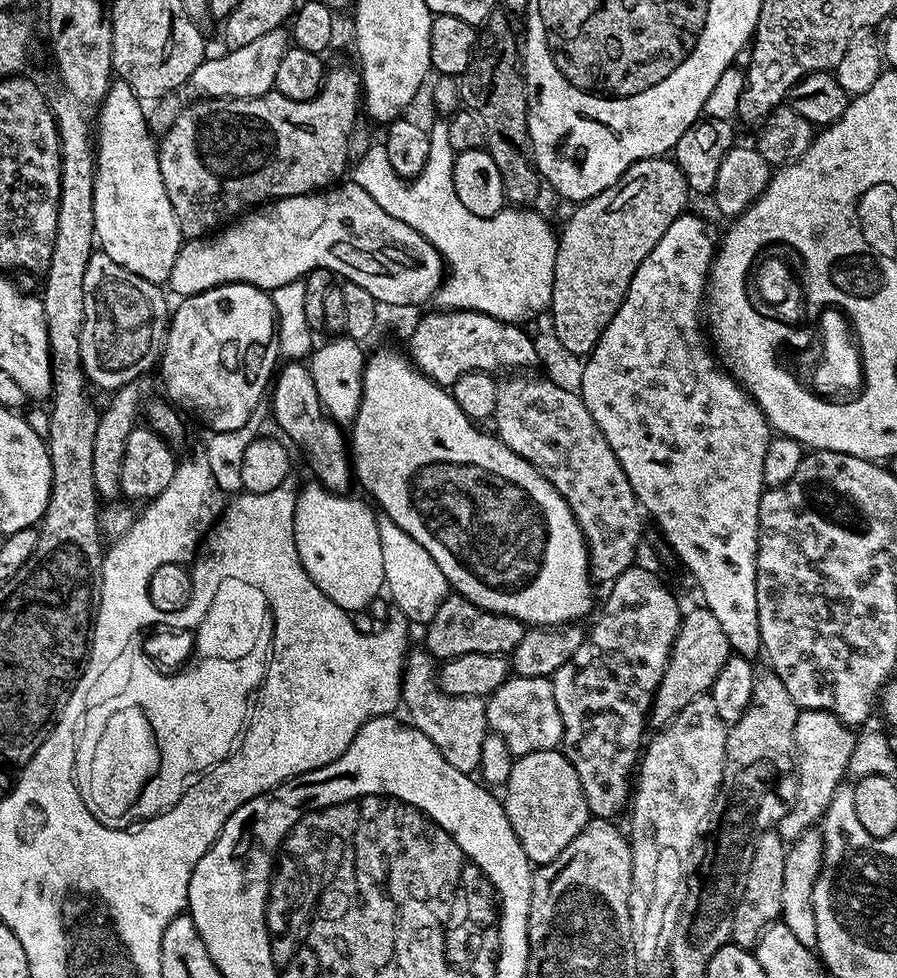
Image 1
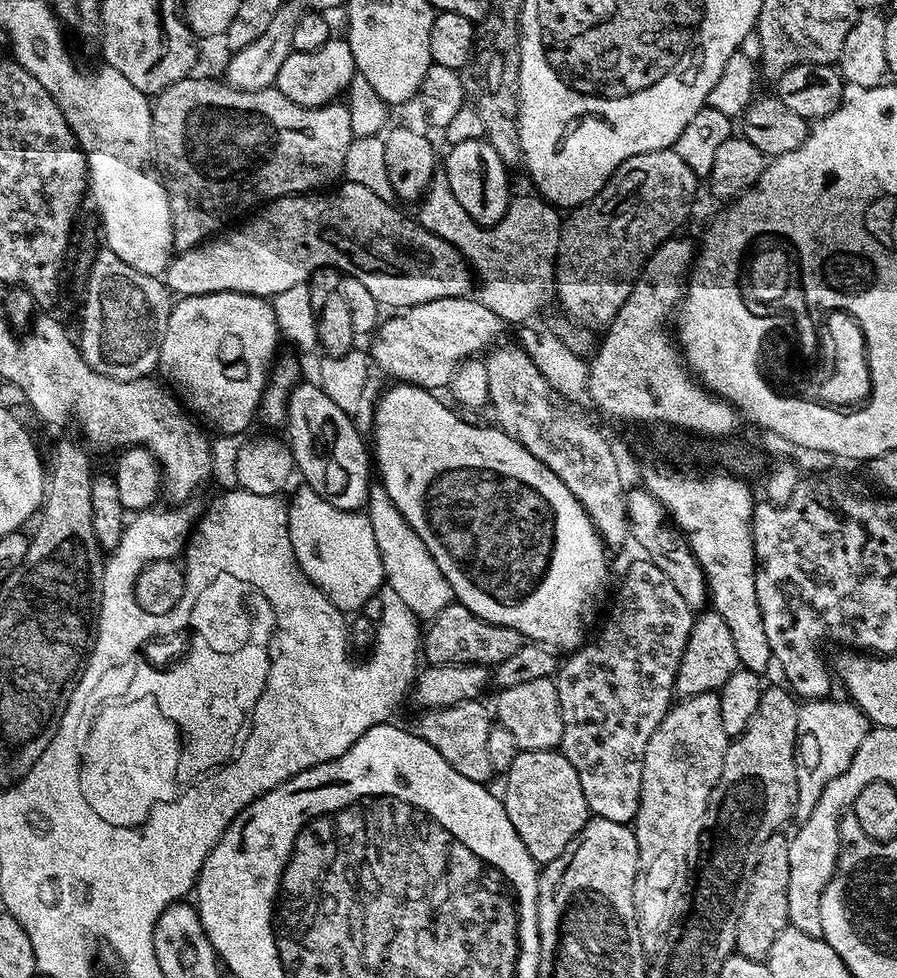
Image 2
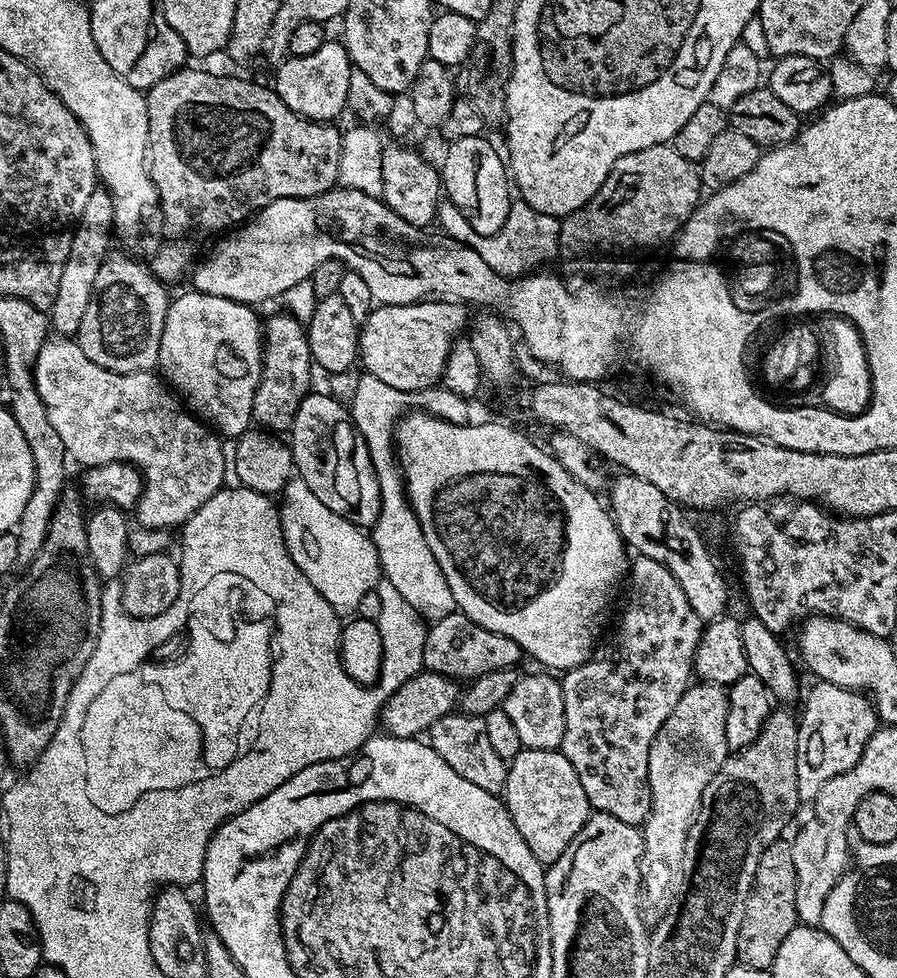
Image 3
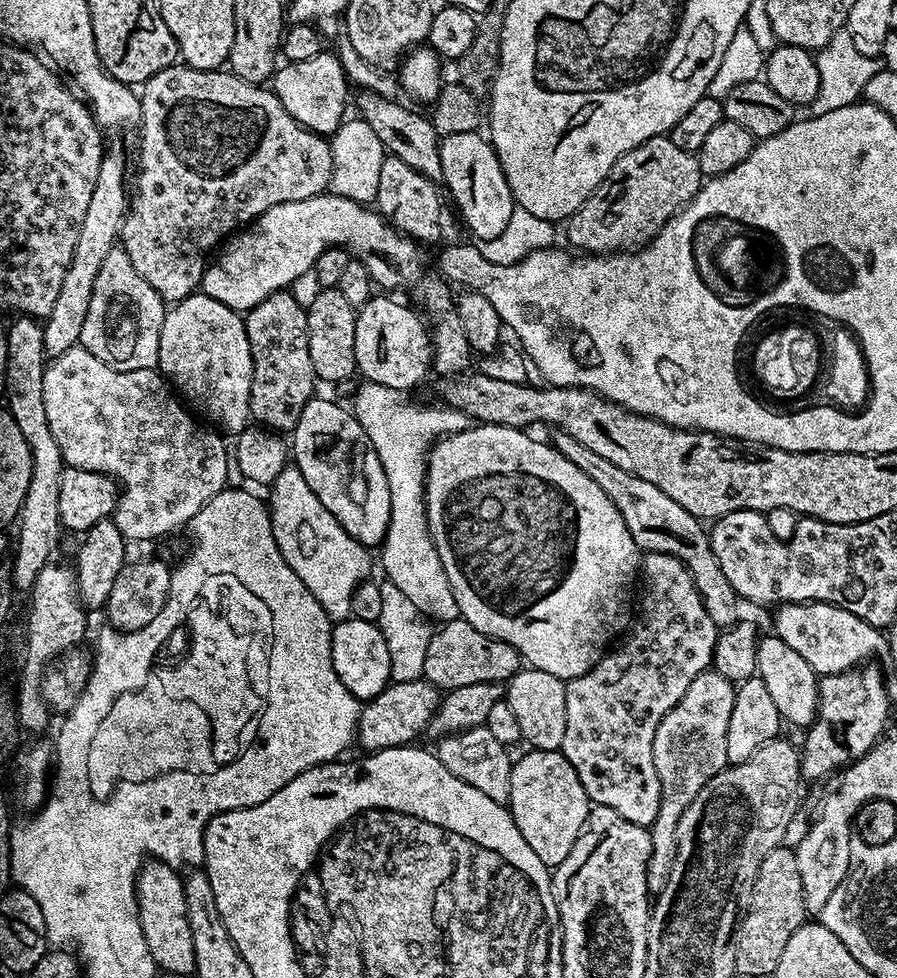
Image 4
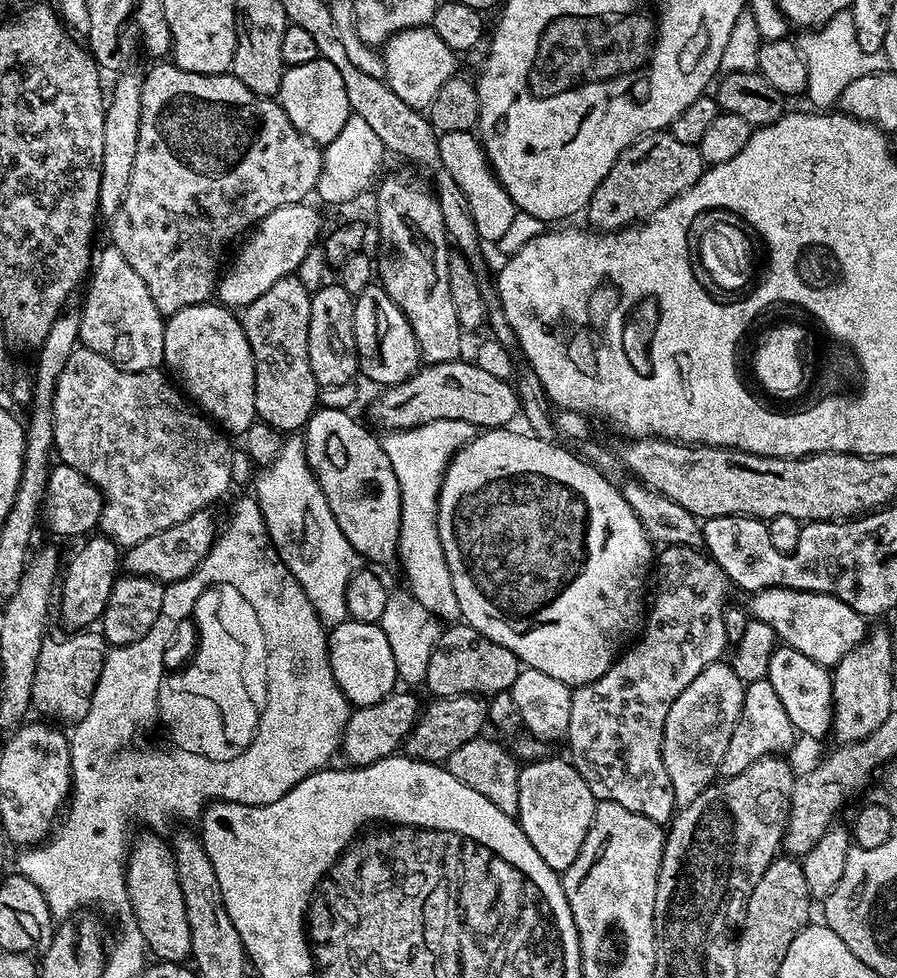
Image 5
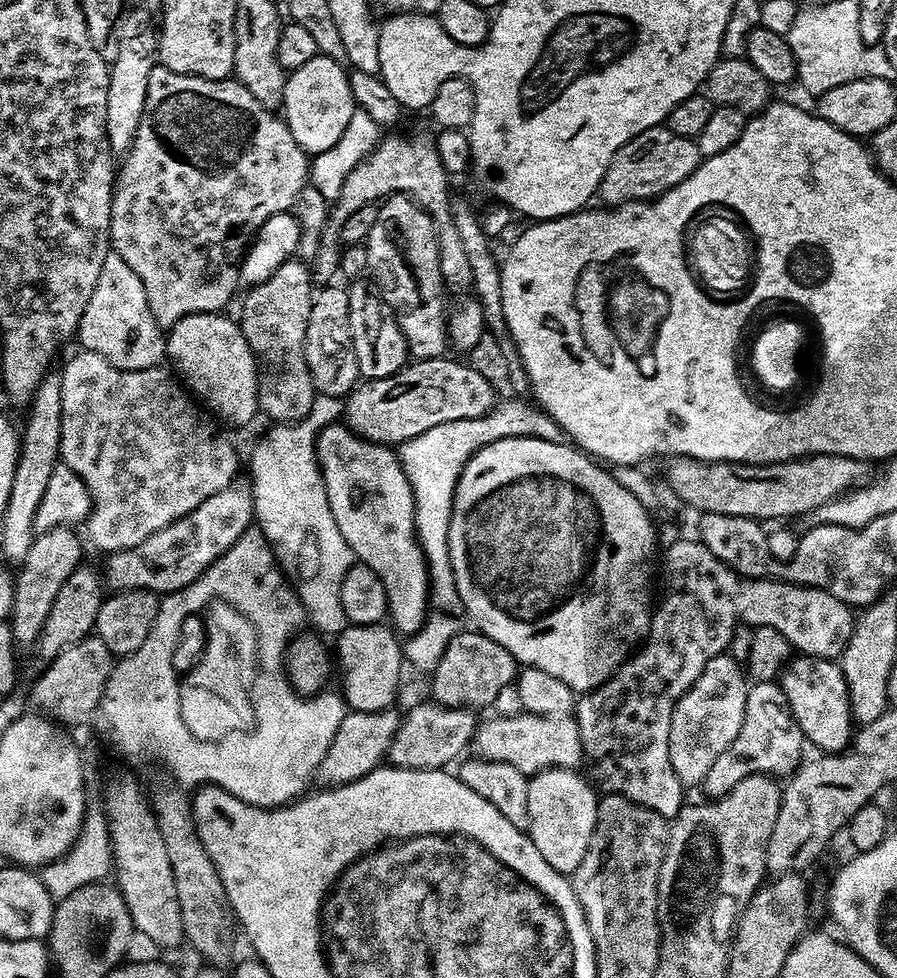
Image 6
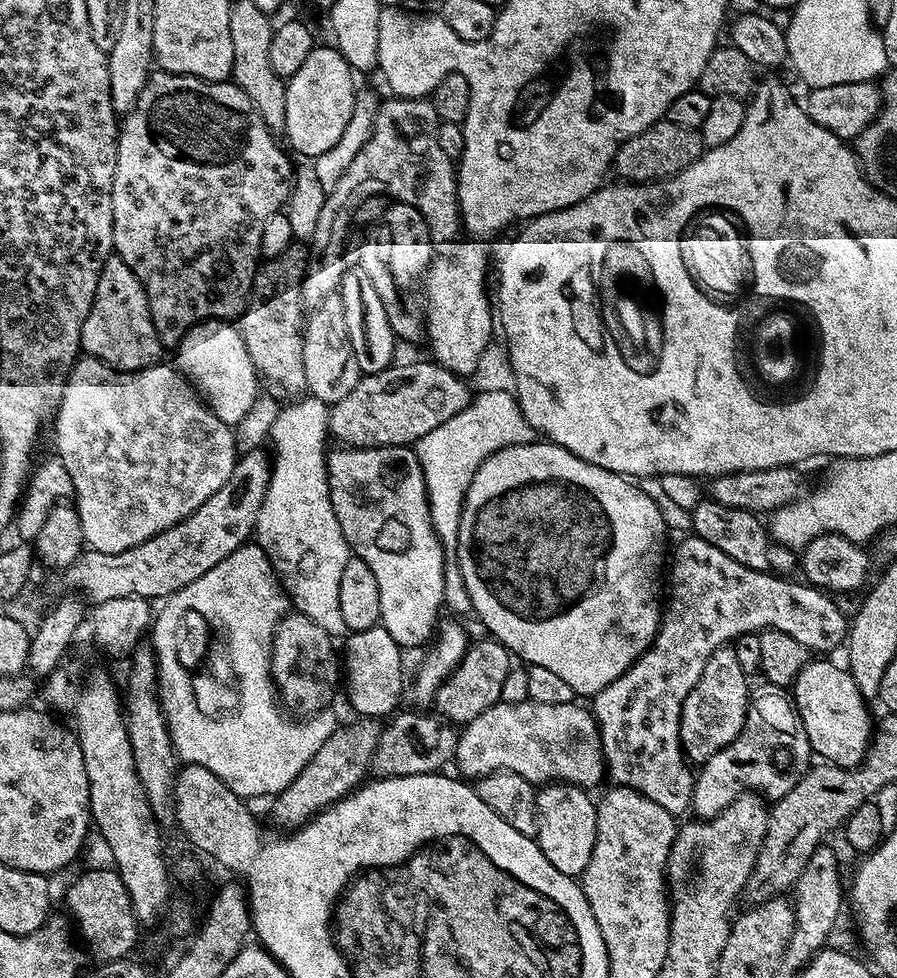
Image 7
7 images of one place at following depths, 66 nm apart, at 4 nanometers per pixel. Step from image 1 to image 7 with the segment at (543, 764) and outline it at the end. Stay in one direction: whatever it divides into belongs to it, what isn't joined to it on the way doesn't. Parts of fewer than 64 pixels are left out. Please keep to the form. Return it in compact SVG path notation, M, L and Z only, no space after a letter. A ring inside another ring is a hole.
M553 782L536 793L538 830L534 839L542 854L546 854L546 862L550 862L554 870L562 870L562 874L573 878L583 876L590 854L594 854L597 801L588 796L591 795L585 789L563 782Z

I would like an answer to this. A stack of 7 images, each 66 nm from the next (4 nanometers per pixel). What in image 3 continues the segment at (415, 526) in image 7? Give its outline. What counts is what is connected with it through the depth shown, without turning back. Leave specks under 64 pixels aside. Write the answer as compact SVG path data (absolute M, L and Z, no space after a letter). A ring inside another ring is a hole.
M313 391L300 403L290 429L295 475L304 480L334 514L359 528L371 529L379 516L380 494L367 444L352 421L349 409L335 396L321 392Z

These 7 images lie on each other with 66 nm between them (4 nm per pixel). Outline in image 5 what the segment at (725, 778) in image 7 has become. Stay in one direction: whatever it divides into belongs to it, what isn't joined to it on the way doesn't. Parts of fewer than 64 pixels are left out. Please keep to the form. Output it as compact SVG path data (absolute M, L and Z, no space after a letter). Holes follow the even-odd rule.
M766 678L755 680L745 687L742 714L734 726L734 734L730 734L730 746L726 746L726 758L722 758L720 772L725 777L742 774L742 770L754 766L754 762L762 758L784 754L795 740L798 740L798 733L790 722L790 714L786 714L782 707L774 686L770 686Z

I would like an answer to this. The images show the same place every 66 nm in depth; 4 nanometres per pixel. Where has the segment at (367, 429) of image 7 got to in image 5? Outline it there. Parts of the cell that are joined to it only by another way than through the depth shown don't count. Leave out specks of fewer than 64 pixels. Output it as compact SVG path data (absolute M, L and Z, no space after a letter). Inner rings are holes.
M467 359L442 362L441 364L424 364L416 369L410 378L385 387L384 392L368 408L368 416L381 430L405 429L422 426L424 423L438 419L461 419L472 423L476 430L500 430L520 412L520 399L516 389L500 376L495 376L488 368L479 368L476 364L467 364Z

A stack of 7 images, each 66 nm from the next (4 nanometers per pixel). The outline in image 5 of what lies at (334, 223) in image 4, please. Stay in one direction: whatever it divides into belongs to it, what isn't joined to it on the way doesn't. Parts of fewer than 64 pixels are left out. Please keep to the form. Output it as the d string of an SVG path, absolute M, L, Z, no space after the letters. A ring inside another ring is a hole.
M301 202L282 206L278 210L266 214L266 218L262 218L259 224L251 229L250 235L243 241L245 244L244 249L240 252L240 257L233 262L232 268L223 269L218 281L219 303L232 310L242 310L250 302L254 302L254 298L258 298L258 294L266 294L266 290L270 290L270 286L274 286L274 282L291 276L297 271L299 264L306 258L307 252L322 236L320 216L310 205L311 203Z

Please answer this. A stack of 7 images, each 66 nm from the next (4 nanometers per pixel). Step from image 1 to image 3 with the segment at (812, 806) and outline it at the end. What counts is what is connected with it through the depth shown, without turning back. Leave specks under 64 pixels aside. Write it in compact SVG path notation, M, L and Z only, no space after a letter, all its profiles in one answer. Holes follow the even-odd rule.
M823 682L813 685L804 700L804 713L801 711L798 716L796 773L798 794L804 802L815 801L818 790L830 778L838 778L838 774L850 770L862 758L866 742L870 742L878 727L876 707L865 693Z

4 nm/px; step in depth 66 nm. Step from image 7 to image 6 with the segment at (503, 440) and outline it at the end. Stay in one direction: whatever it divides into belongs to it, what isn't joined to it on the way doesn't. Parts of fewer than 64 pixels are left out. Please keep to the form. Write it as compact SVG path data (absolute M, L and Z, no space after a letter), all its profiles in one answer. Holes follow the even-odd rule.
M522 398L511 399L499 401L482 418L444 422L426 430L426 433L420 434L418 438L408 439L398 448L400 465L411 482L415 498L416 536L428 565L429 603L435 611L444 612L448 616L458 618L465 613L450 564L448 536L453 492L466 462L483 445L504 437L536 436L539 440L552 441L555 444L567 441L565 432L543 409L531 403L526 404L526 400Z

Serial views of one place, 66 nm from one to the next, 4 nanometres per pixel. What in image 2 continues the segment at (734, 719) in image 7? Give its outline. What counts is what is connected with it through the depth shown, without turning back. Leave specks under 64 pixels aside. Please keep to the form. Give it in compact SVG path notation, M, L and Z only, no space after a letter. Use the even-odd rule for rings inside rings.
M703 692L697 696L686 696L679 702L673 703L666 714L666 718L662 718L658 730L654 730L654 734L650 734L650 742L646 742L644 765L642 766L642 794L640 795L638 814L634 821L634 831L638 842L638 874L634 878L634 910L645 949L659 949L663 945L668 931L674 926L674 922L684 913L684 899L688 896L688 859L696 850L696 839L702 822L702 814L706 814L706 806L710 802L712 787L716 785L724 769L724 755L728 753L729 743L730 737L726 734L726 730L722 730L722 710L720 709L720 698L716 692Z

